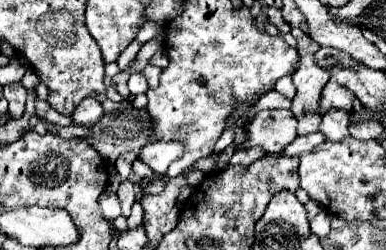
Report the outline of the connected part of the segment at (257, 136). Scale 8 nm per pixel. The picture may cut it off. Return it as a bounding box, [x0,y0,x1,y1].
[243,111,297,155]

